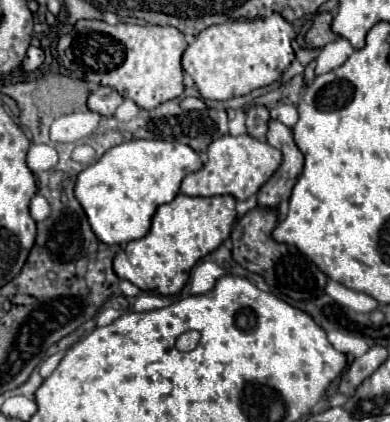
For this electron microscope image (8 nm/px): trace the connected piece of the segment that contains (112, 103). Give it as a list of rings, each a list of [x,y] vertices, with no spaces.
[[[101,86],[99,90],[91,92],[91,96],[87,100],[87,106],[89,106],[89,110],[93,110],[101,116],[113,116],[115,110],[123,104],[123,100],[125,98],[117,90],[113,90],[109,86]]]

